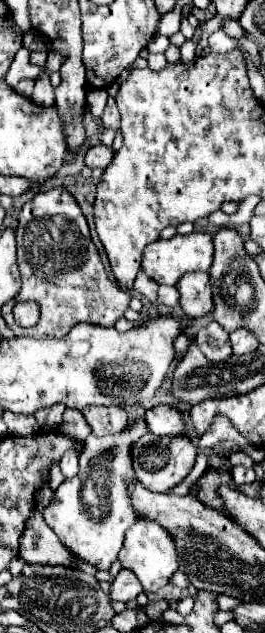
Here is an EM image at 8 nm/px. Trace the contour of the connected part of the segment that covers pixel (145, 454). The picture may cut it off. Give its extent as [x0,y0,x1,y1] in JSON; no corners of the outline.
[133,436,197,492]

